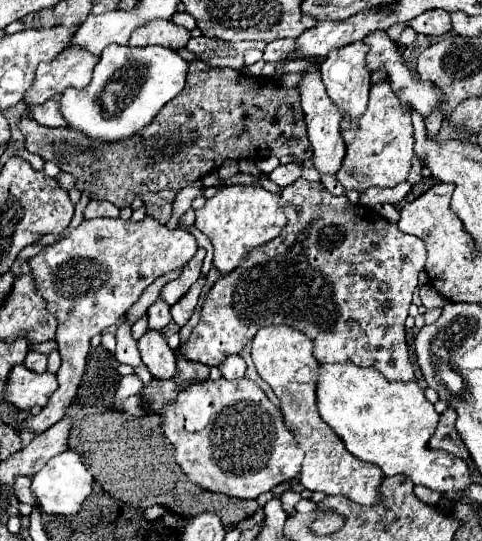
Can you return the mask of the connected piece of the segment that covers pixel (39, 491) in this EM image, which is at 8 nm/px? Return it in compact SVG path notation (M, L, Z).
M66 450L46 462L46 466L32 476L32 490L34 496L40 502L40 508L48 514L60 514L60 516L72 516L80 510L82 502L92 492L92 474L84 468L80 456L74 450Z

